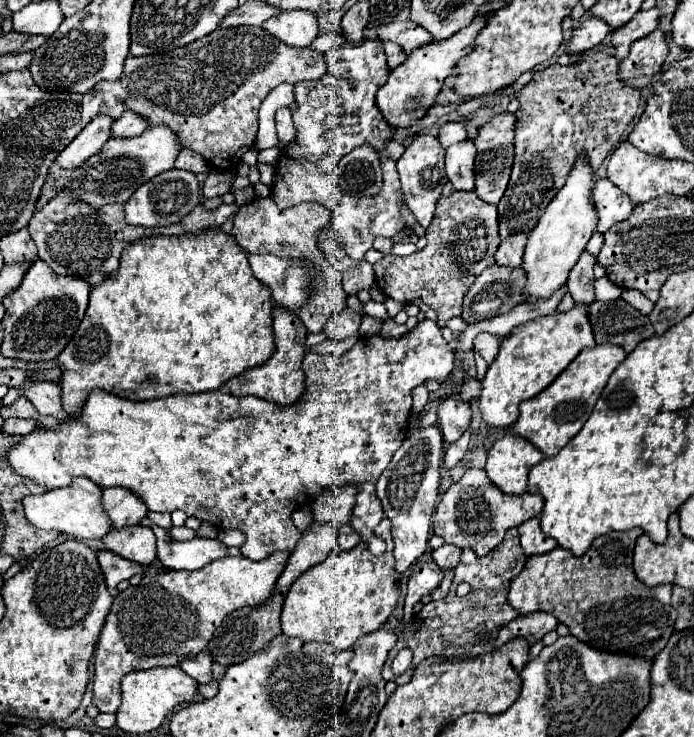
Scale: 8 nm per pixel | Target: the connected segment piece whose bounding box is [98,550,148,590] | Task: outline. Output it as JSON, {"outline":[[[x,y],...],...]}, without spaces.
{"outline":[[[102,550],[98,552],[98,562],[104,570],[104,576],[106,576],[106,584],[110,590],[116,588],[118,582],[122,580],[130,580],[134,574],[144,574],[148,570],[148,566],[140,566],[140,564],[134,564],[130,560],[124,560],[120,556],[114,556],[112,552],[108,550]]]}

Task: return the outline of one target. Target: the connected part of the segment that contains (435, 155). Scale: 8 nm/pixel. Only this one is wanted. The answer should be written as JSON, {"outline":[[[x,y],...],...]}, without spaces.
{"outline":[[[420,134],[420,136],[414,138],[414,142],[406,148],[402,158],[398,160],[398,174],[400,174],[402,190],[404,190],[404,196],[406,196],[406,204],[412,210],[412,214],[416,216],[416,222],[422,228],[430,226],[436,202],[442,194],[444,184],[448,182],[446,170],[444,170],[444,154],[446,152],[440,146],[438,138],[434,138],[430,134]]]}

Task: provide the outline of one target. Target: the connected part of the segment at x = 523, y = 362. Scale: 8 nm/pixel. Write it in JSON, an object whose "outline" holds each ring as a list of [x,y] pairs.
{"outline":[[[574,306],[568,312],[556,312],[552,316],[540,316],[522,326],[516,326],[508,338],[500,344],[500,354],[490,364],[482,382],[480,412],[488,426],[512,428],[518,420],[518,404],[538,396],[548,388],[558,374],[584,350],[596,346],[586,306]]]}

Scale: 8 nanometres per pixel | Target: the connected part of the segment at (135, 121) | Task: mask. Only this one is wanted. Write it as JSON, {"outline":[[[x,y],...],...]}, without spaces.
{"outline":[[[128,110],[112,124],[112,136],[134,138],[134,136],[140,136],[146,128],[148,128],[148,120],[144,116],[138,116],[136,112]]]}

